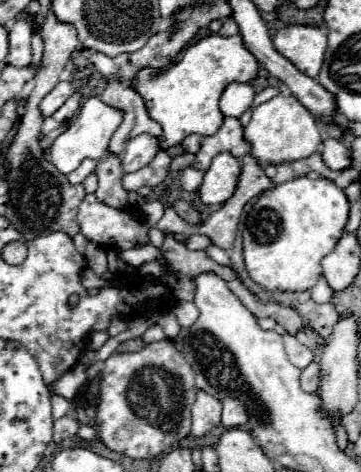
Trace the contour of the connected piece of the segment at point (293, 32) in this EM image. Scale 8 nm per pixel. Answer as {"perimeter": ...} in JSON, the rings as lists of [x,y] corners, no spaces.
{"perimeter":[[[287,25],[277,31],[273,45],[301,73],[317,77],[327,51],[327,33],[315,25]]]}

